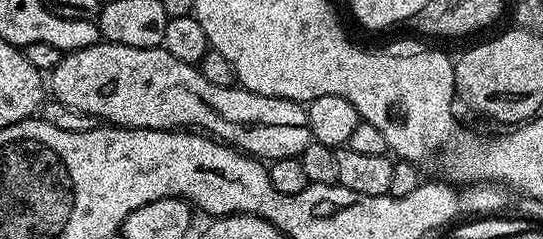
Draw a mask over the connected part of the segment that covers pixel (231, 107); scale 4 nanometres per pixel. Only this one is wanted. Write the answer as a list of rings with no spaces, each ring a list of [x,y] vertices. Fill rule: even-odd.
[[[100,43],[93,47],[85,47],[81,51],[64,53],[61,63],[57,63],[57,67],[50,70],[49,93],[54,100],[65,103],[65,107],[85,111],[85,115],[111,127],[125,129],[198,127],[224,143],[234,143],[242,152],[267,163],[290,157],[300,158],[313,141],[311,128],[307,125],[307,111],[300,102],[290,101],[284,97],[261,95],[235,85],[217,87],[217,83],[209,83],[209,79],[201,75],[198,67],[181,63],[181,59],[173,59],[173,55],[169,55],[169,51],[161,47],[138,49]]]

